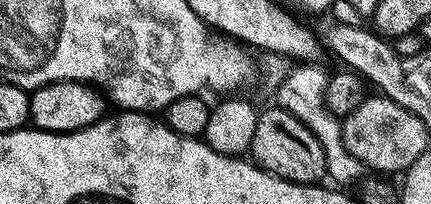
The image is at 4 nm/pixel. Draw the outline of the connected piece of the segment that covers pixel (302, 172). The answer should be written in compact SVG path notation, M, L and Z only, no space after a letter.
M272 107L273 109L262 108L257 114L255 123L255 139L251 139L249 153L252 160L259 168L267 173L274 173L285 181L294 181L296 185L315 185L326 180L325 160L323 159L323 147L319 147L319 139L309 130L294 113L288 113L286 109Z

